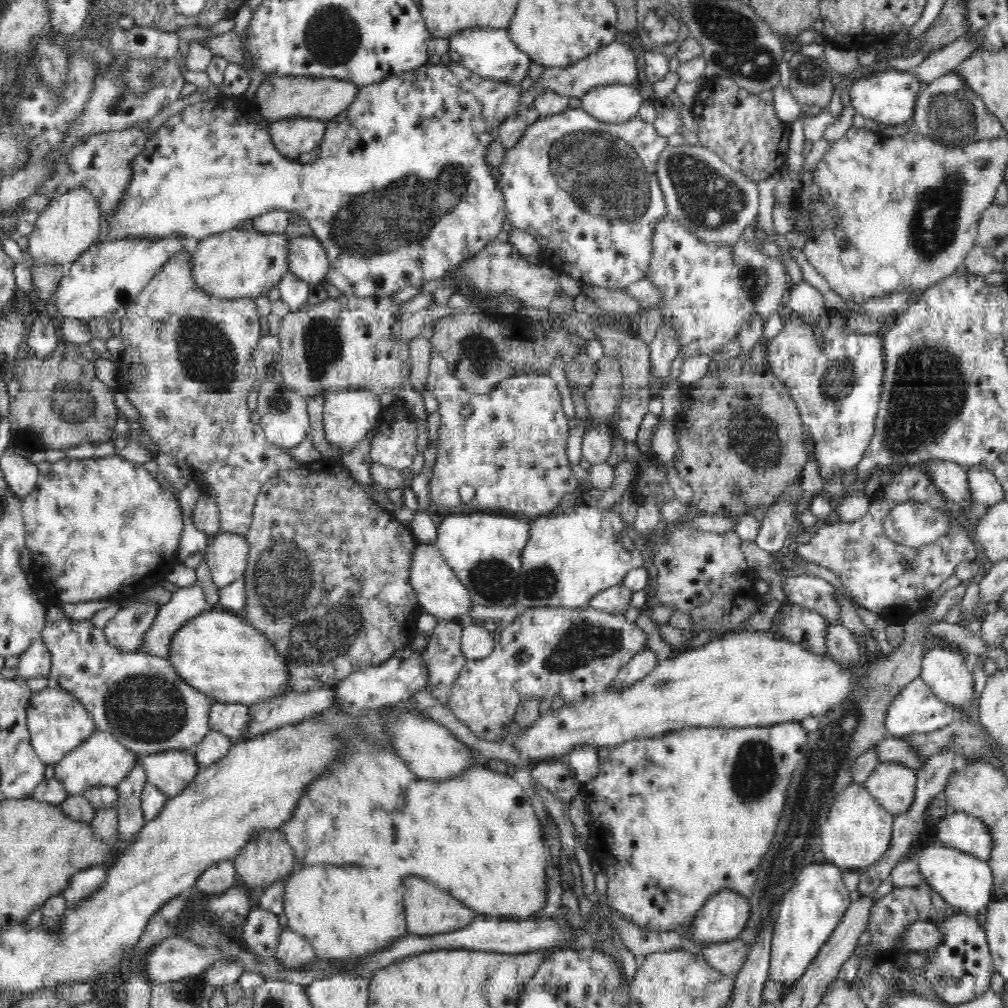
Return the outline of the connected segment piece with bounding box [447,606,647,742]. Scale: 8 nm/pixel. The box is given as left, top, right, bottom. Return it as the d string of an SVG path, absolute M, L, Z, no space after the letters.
M582 606L576 608L568 607L540 607L540 608L522 608L521 613L515 618L513 622L505 623L500 632L500 639L498 643L494 645L493 651L490 656L482 658L480 660L466 660L464 668L459 672L459 678L451 685L450 696L447 697L447 705L452 709L456 718L468 726L474 736L486 742L504 742L502 736L506 736L506 724L510 724L510 720L514 718L518 706L522 702L528 702L530 698L538 698L539 700L554 700L554 698L562 698L566 704L570 704L571 701L578 701L582 697L588 697L593 693L602 692L602 688L606 688L608 684L612 683L619 672L636 656L640 654L644 648L646 648L646 633L643 629L640 629L634 622L629 621L624 614L615 615L606 611L599 611L598 609L590 606Z

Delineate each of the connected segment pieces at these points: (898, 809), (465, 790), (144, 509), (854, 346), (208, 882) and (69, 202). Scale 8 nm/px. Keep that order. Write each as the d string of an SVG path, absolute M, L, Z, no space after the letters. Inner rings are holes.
M878 763L863 782L868 792L894 816L909 810L915 801L917 776L914 769L900 763Z
M476 766L469 768L468 771L458 775L457 778L442 782L416 780L414 784L410 784L410 788L406 788L406 804L404 804L402 816L398 816L398 824L402 824L402 830L398 830L398 840L396 840L398 848L394 852L394 862L398 866L398 874L402 874L402 876L416 874L416 876L436 884L444 892L452 894L453 898L460 900L468 908L472 908L480 914L494 914L494 916L491 916L492 918L512 921L532 920L536 919L536 912L546 906L546 890L548 889L546 889L547 865L543 829L534 813L534 809L532 809L530 799L526 796L522 786L511 776L511 772L507 774L499 773L488 769L486 766Z
M120 455L84 458L81 460L64 459L54 462L54 464L51 464L49 471L38 478L34 490L21 501L22 514L25 520L25 547L32 554L32 564L38 564L38 568L46 568L50 572L50 576L46 576L46 588L54 596L58 596L64 604L100 601L101 599L108 599L118 603L121 600L143 593L150 586L164 580L173 566L180 562L177 557L177 550L178 546L180 546L182 532L184 532L184 520L177 492L171 489L162 479L154 478L142 465L129 462L121 458Z
M826 307L824 312L822 312L822 316L820 316L820 320L818 320L816 324L810 324L809 321L801 318L796 312L792 312L789 320L784 322L782 330L778 335L774 336L772 340L768 341L767 346L767 356L770 368L772 369L774 376L777 376L780 380L784 380L787 392L792 394L801 420L804 422L804 426L808 426L808 432L810 432L810 436L812 436L812 440L814 440L814 444L816 444L816 462L818 462L820 468L822 468L822 472L820 472L822 478L836 476L836 474L844 474L844 472L840 472L840 470L852 470L862 461L863 455L866 454L866 448L870 447L870 442L875 434L875 422L877 420L883 379L885 376L885 351L883 348L883 338L876 336L876 334L846 334L845 326L846 322L842 322L842 314L833 308ZM814 327L820 328L824 335L824 340L821 345L814 335Z
M232 859L216 861L198 878L197 889L207 895L218 895L237 885L238 875Z
M84 185L70 188L62 196L56 197L39 214L37 223L29 234L30 263L46 264L46 266L64 266L74 263L92 244L98 242L101 226L101 202Z

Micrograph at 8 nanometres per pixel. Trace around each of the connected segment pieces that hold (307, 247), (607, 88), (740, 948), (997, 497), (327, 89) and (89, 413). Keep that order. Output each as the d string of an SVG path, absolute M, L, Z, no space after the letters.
M290 236L287 251L289 271L292 274L311 284L322 283L330 263L324 247L316 237Z
M607 84L588 90L581 101L582 108L598 120L622 124L639 114L644 100L631 84Z
M734 939L726 943L704 945L699 957L727 976L740 970L750 950L751 946L740 939Z
M976 467L969 469L967 476L968 490L973 498L973 502L993 505L1004 500L1002 485L996 481L996 477L990 470Z
M268 75L256 90L254 96L255 106L258 112L268 123L277 120L294 117L306 117L307 119L320 119L328 121L340 112L344 111L354 100L358 87L350 81L342 81L336 78L306 78L283 77Z
M61 342L55 344L55 348L52 352L39 354L37 352L30 351L29 356L17 363L16 368L16 379L20 381L21 391L11 401L10 417L12 419L12 428L16 429L19 427L21 429L29 430L28 440L31 441L32 446L28 450L33 447L37 447L39 449L53 448L54 450L65 450L68 447L74 447L83 443L104 443L114 440L115 425L117 424L117 420L120 418L120 412L116 407L115 400L113 399L113 391L111 391L111 389L108 388L104 382L100 381L96 375L94 375L94 364L88 363L88 361L84 359L84 357L79 352L76 352L75 348L72 348L72 346L64 346L64 344Z

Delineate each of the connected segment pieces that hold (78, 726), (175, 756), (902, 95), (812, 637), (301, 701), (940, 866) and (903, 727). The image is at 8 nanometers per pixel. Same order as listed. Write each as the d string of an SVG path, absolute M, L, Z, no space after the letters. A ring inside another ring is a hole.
M46 687L34 692L26 708L26 722L31 745L46 765L59 763L68 752L97 730L88 709L72 693L60 688Z
M170 749L142 756L147 782L169 797L178 796L198 774L199 764L193 751Z
M887 69L868 74L852 82L849 90L852 108L866 118L884 122L884 126L904 124L913 116L917 96L924 84L917 77L916 72Z
M784 602L776 617L781 626L782 639L795 642L818 655L827 654L827 622L820 613L800 606Z
M324 687L312 692L286 692L268 702L247 705L250 722L238 742L324 712L334 699L333 687Z
M932 840L915 854L920 872L928 885L936 891L948 905L970 915L984 912L993 897L994 876L990 863L980 860L966 851L944 847L942 843Z
M919 677L912 680L888 707L885 727L887 736L905 736L914 733L928 733L944 728L954 720L955 711L948 703L941 701L930 689L930 686Z

